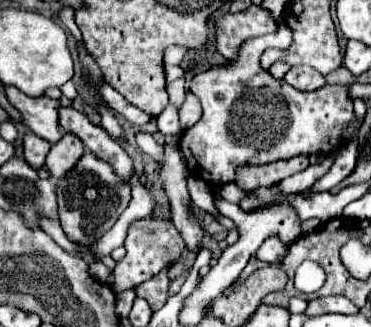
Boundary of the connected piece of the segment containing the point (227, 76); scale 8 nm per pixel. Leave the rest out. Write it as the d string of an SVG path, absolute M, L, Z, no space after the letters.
M279 24L275 34L248 39L233 64L193 76L191 92L201 100L203 116L183 132L181 148L191 150L211 184L233 182L235 170L243 164L269 164L297 154L329 154L333 148L341 148L341 130L355 118L353 102L347 96L349 86L301 92L283 80L275 80L259 64L263 50L287 49L292 42L292 30Z

